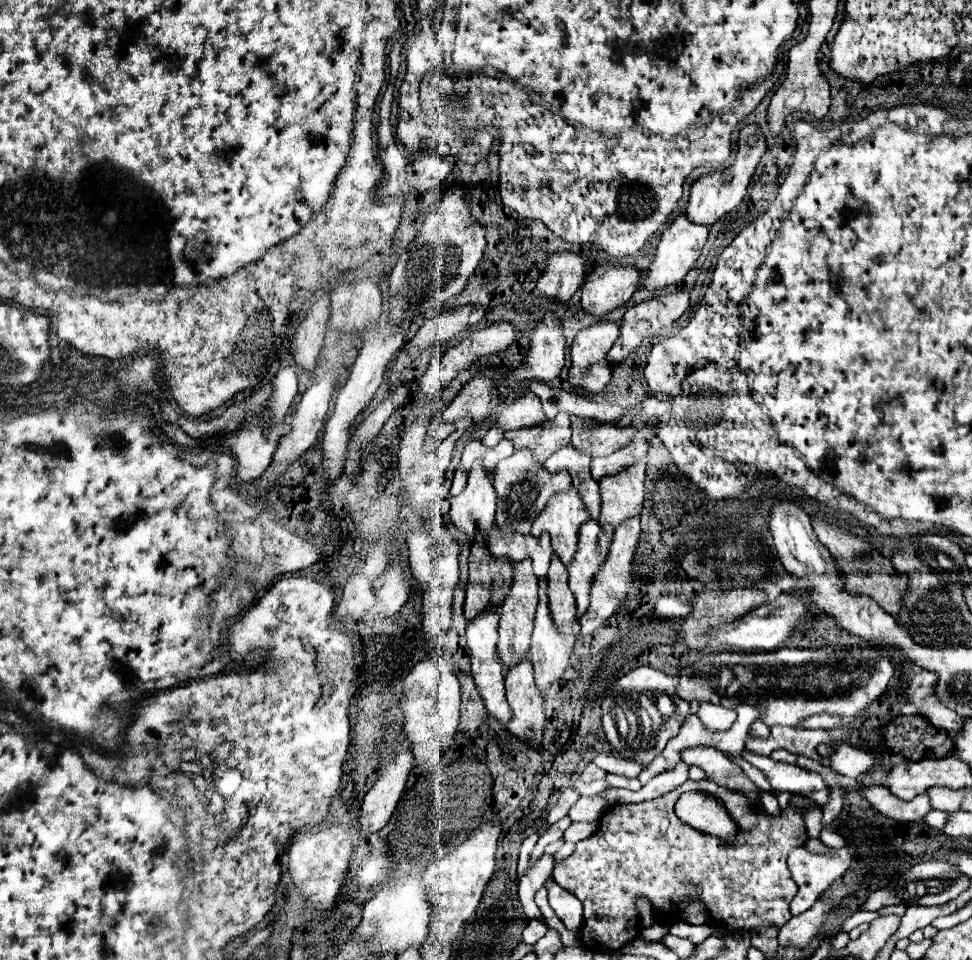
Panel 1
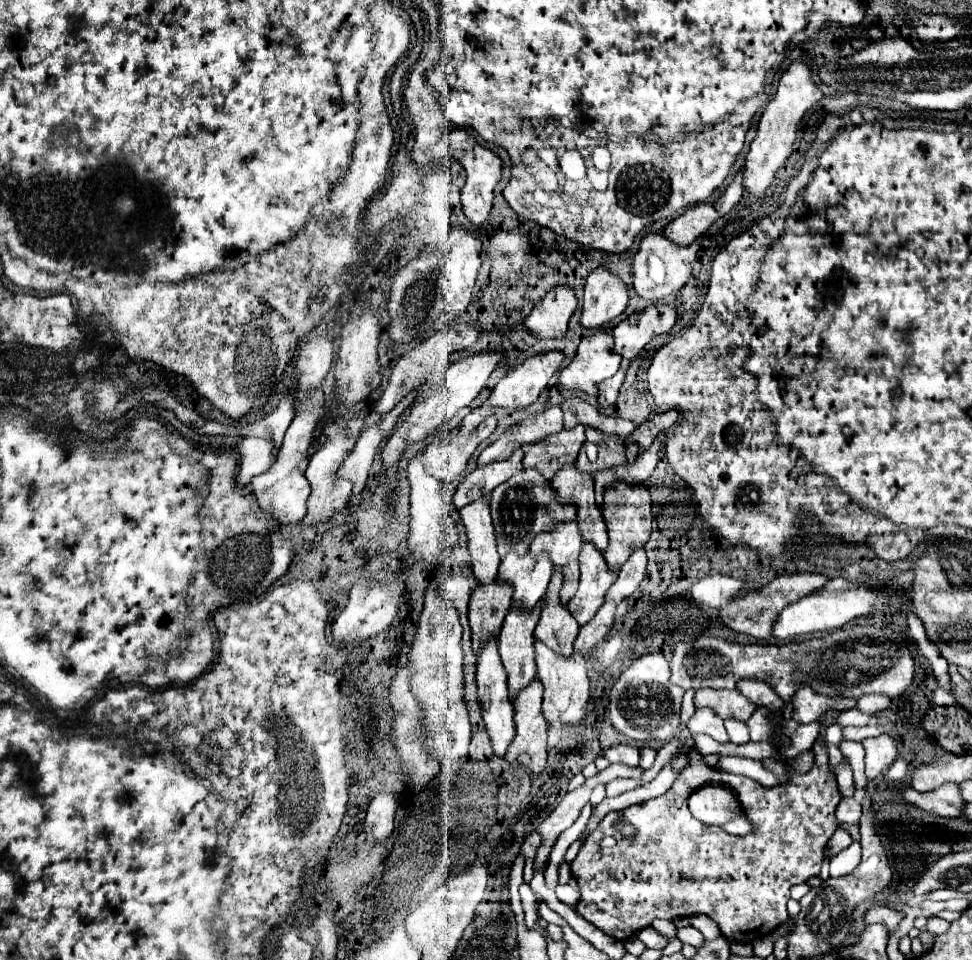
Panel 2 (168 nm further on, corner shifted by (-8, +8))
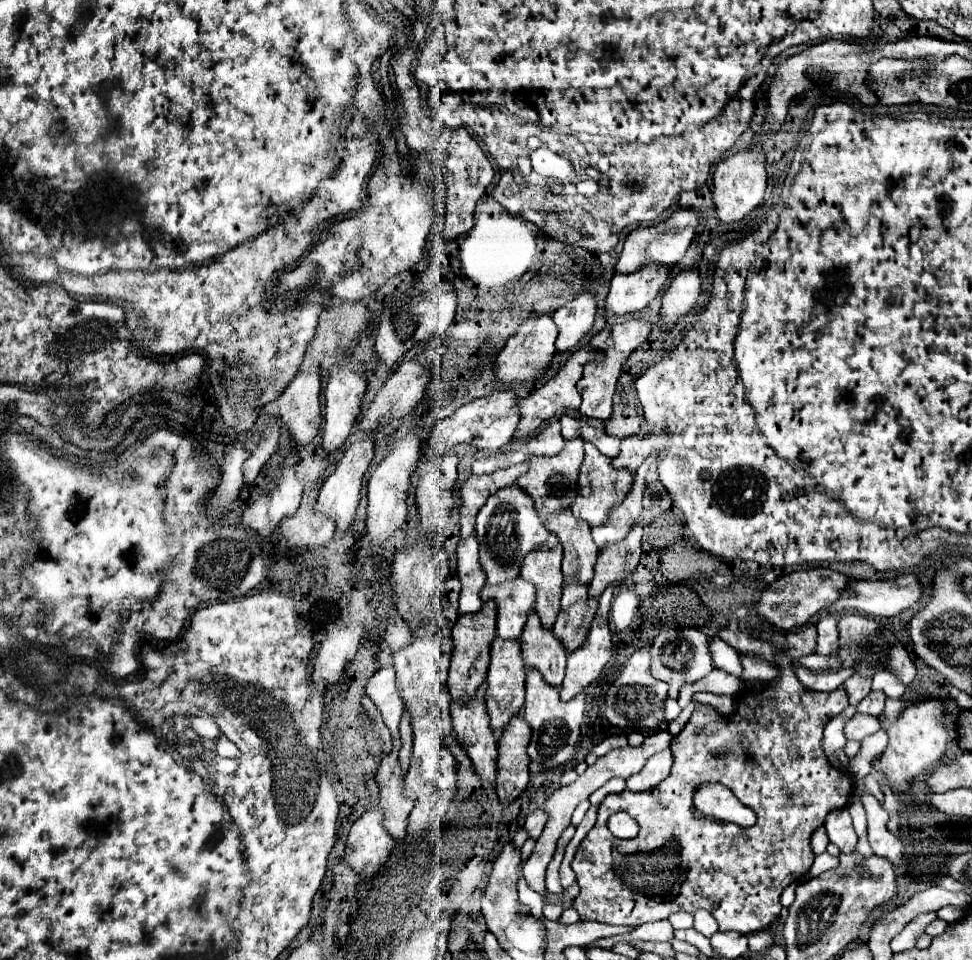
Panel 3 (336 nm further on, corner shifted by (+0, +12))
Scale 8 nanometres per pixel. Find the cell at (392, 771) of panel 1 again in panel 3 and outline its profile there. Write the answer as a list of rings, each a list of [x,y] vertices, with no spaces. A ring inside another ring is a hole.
[[[368,809],[350,829],[346,839],[346,863],[364,879],[374,877],[388,861],[396,841],[384,831],[382,813]]]

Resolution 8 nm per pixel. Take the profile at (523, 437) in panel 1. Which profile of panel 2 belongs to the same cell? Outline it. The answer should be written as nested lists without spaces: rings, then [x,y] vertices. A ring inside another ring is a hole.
[[[576,425],[572,429],[562,429],[544,441],[522,445],[526,467],[536,467],[548,481],[556,473],[556,467],[568,463],[568,459],[576,459],[580,447],[584,443],[584,427]]]

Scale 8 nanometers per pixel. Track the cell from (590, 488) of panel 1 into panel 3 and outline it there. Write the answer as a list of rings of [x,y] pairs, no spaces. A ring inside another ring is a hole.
[[[564,511],[564,515],[552,515],[546,527],[558,537],[564,551],[562,557],[564,583],[576,579],[582,585],[590,585],[598,557],[596,545],[592,543],[590,537],[590,529],[584,527],[584,523],[580,523],[578,519],[574,519],[572,511]]]

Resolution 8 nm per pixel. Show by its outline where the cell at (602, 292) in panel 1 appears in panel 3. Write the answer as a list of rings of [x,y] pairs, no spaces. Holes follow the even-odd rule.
[[[582,293],[580,297],[572,299],[564,307],[560,307],[554,315],[552,321],[558,327],[558,339],[556,339],[556,355],[562,355],[576,347],[582,337],[588,335],[592,329],[596,315],[596,299],[590,293]]]

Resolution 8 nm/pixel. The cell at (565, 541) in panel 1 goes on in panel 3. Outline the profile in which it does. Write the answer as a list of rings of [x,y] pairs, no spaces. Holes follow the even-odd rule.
[[[560,545],[556,551],[532,551],[522,563],[520,577],[536,587],[536,613],[544,629],[550,629],[562,599]]]

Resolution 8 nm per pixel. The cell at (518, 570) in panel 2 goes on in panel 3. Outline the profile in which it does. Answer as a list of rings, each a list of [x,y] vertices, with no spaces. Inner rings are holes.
[[[514,579],[502,583],[500,587],[486,585],[480,593],[482,601],[496,601],[496,637],[500,639],[518,639],[528,613],[534,607],[536,591],[530,583],[522,583],[522,579]]]

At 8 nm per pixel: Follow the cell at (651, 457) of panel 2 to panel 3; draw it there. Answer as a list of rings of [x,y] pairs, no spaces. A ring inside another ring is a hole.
[[[642,467],[630,487],[630,491],[624,497],[624,503],[620,507],[616,507],[616,511],[612,511],[608,523],[604,527],[596,527],[592,529],[592,539],[598,545],[598,551],[602,551],[606,545],[612,543],[620,543],[630,529],[640,523],[640,513],[642,513],[642,495],[644,495],[644,475],[646,475],[646,467]]]

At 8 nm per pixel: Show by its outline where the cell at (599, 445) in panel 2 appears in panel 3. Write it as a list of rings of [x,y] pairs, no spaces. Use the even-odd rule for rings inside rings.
[[[584,443],[586,457],[580,467],[580,479],[578,479],[578,497],[576,505],[572,505],[572,513],[576,519],[588,523],[588,527],[600,527],[608,521],[610,509],[618,507],[624,499],[624,493],[630,491],[628,487],[628,473],[626,471],[616,471],[612,467],[612,459],[602,455],[592,443]]]

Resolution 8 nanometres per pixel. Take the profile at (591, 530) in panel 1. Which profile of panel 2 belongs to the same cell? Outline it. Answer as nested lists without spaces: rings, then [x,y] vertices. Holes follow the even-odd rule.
[[[594,543],[582,545],[580,587],[568,603],[568,609],[578,619],[580,625],[588,623],[592,619],[592,615],[600,609],[608,587],[616,581],[616,575],[618,575],[618,571],[606,563],[602,551],[598,551]]]

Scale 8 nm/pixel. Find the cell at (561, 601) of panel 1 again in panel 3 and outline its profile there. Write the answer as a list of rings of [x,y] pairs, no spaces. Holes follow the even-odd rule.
[[[536,611],[528,615],[528,623],[520,635],[522,645],[522,661],[526,667],[536,669],[542,673],[542,679],[552,685],[560,687],[566,669],[566,655],[552,631],[544,631],[540,627],[540,619],[536,619]]]

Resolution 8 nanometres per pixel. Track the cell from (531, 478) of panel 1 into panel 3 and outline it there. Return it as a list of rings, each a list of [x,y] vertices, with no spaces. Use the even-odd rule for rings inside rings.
[[[516,485],[500,489],[486,501],[476,517],[474,531],[480,543],[480,567],[486,573],[486,583],[504,583],[516,579],[520,565],[530,551],[554,549],[558,545],[556,537],[544,527],[544,523],[540,523],[540,519],[536,519],[532,499],[528,499],[528,495],[524,495],[524,491],[520,491]]]

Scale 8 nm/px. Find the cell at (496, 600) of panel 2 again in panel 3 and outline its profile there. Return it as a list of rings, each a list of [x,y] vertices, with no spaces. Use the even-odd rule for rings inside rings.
[[[484,603],[484,607],[474,615],[462,615],[452,627],[452,655],[450,655],[450,677],[446,681],[452,703],[468,703],[472,701],[480,687],[484,685],[488,663],[490,663],[490,643],[494,639],[496,625],[496,605]]]

